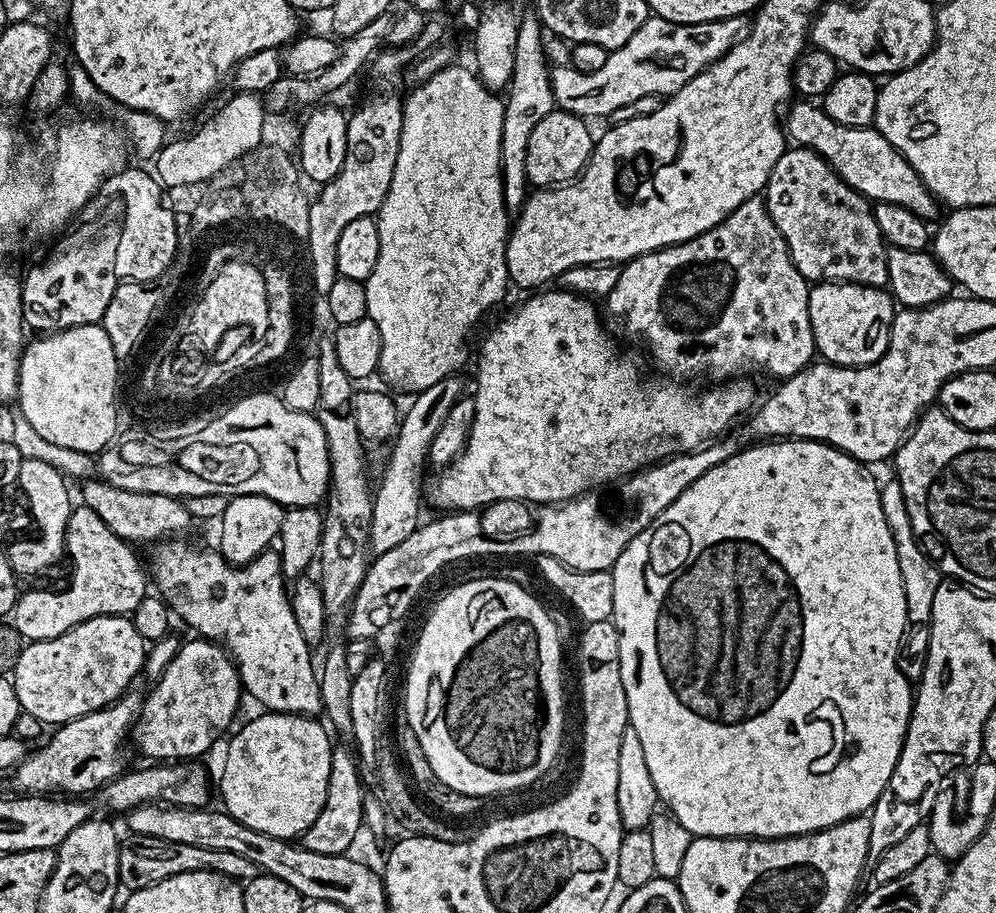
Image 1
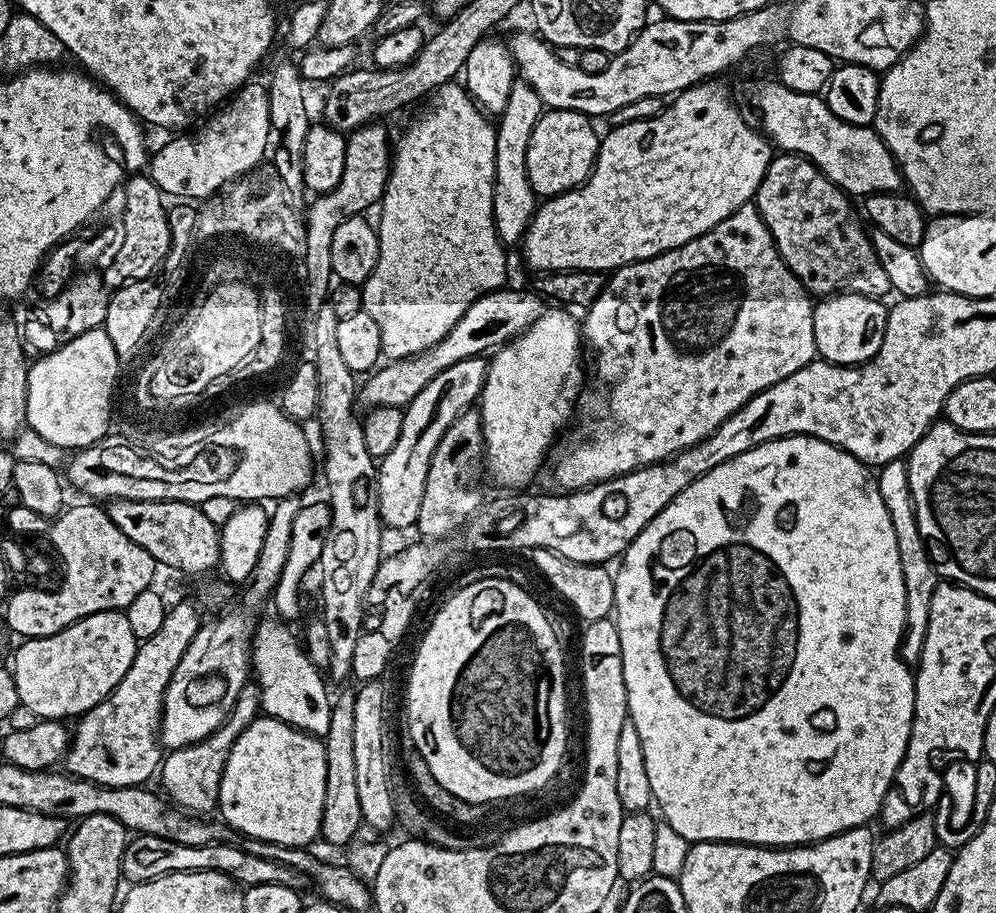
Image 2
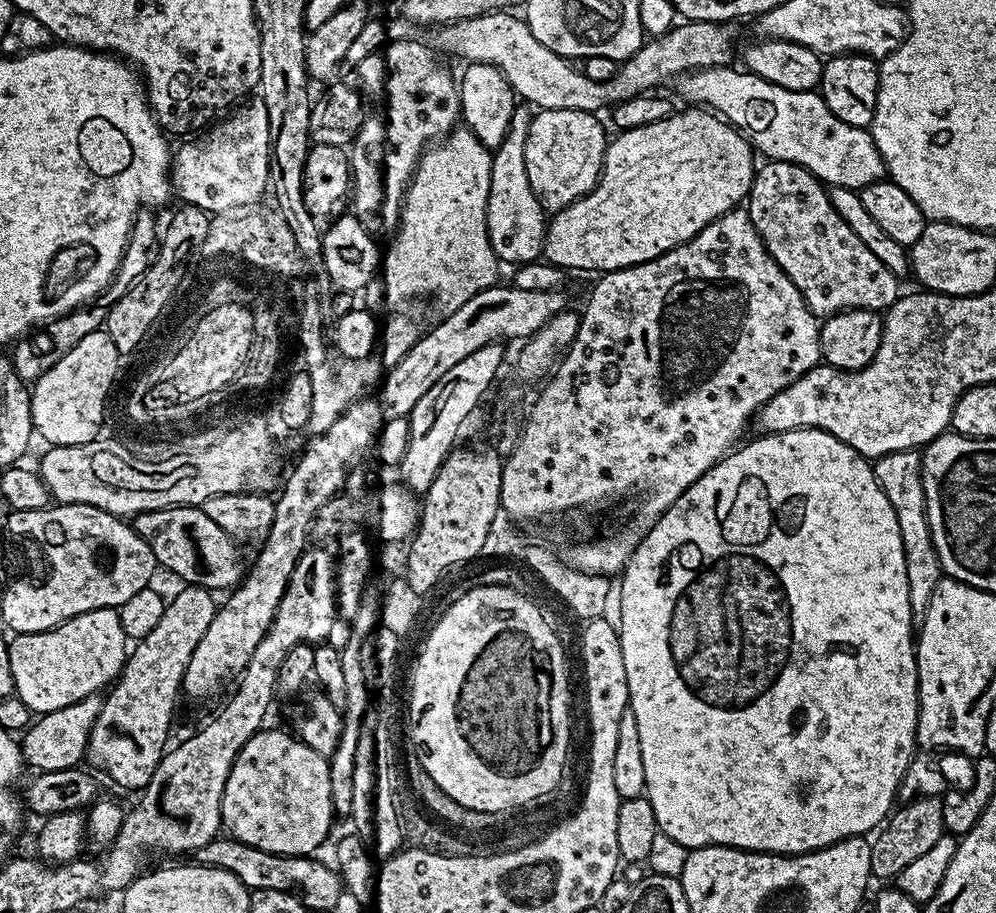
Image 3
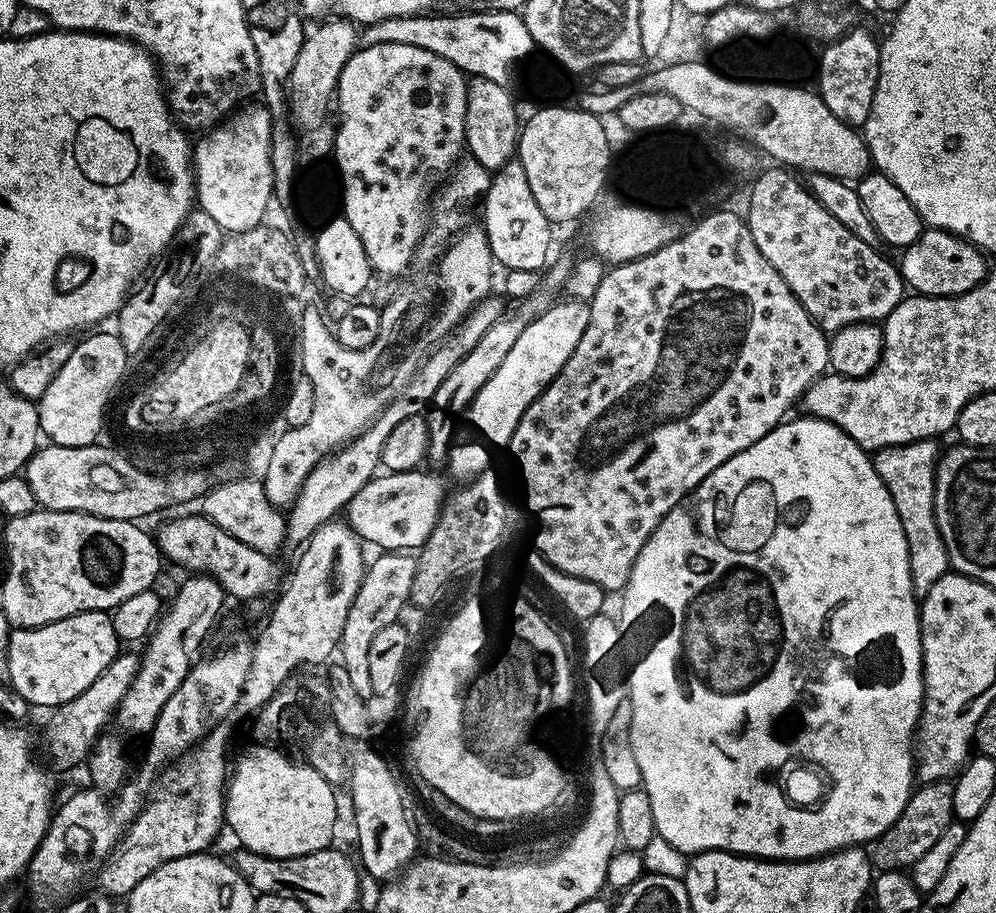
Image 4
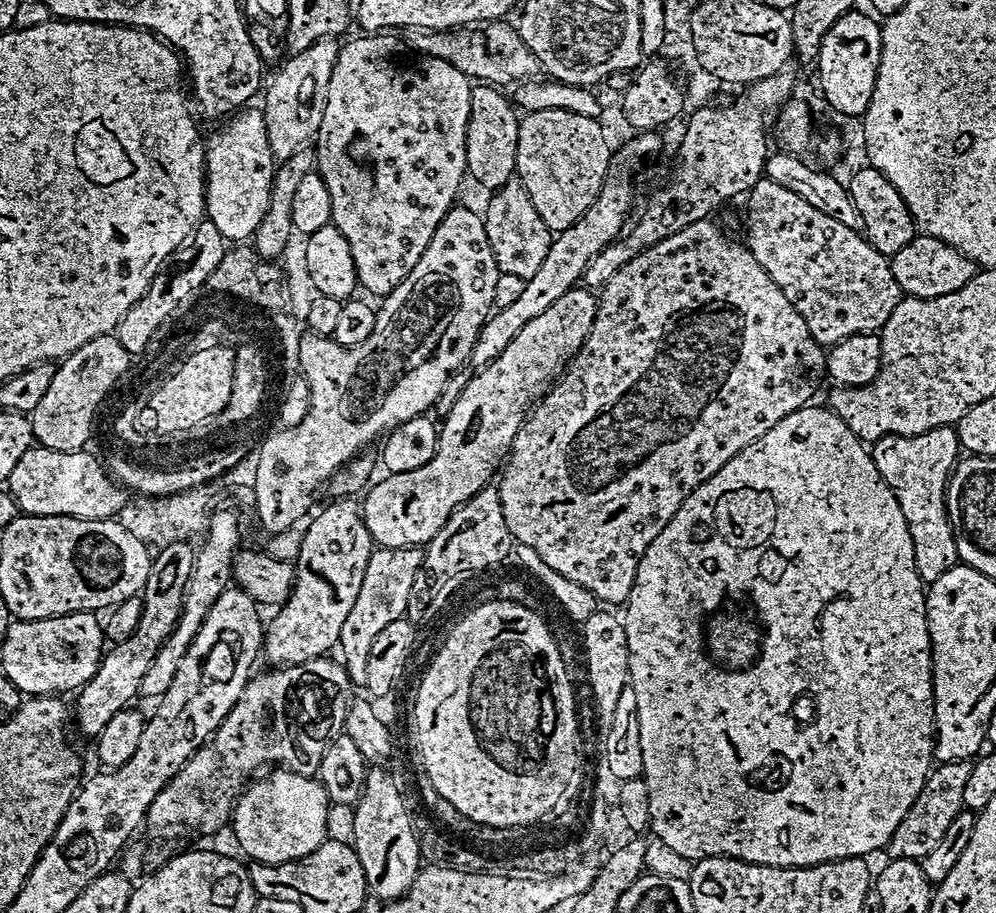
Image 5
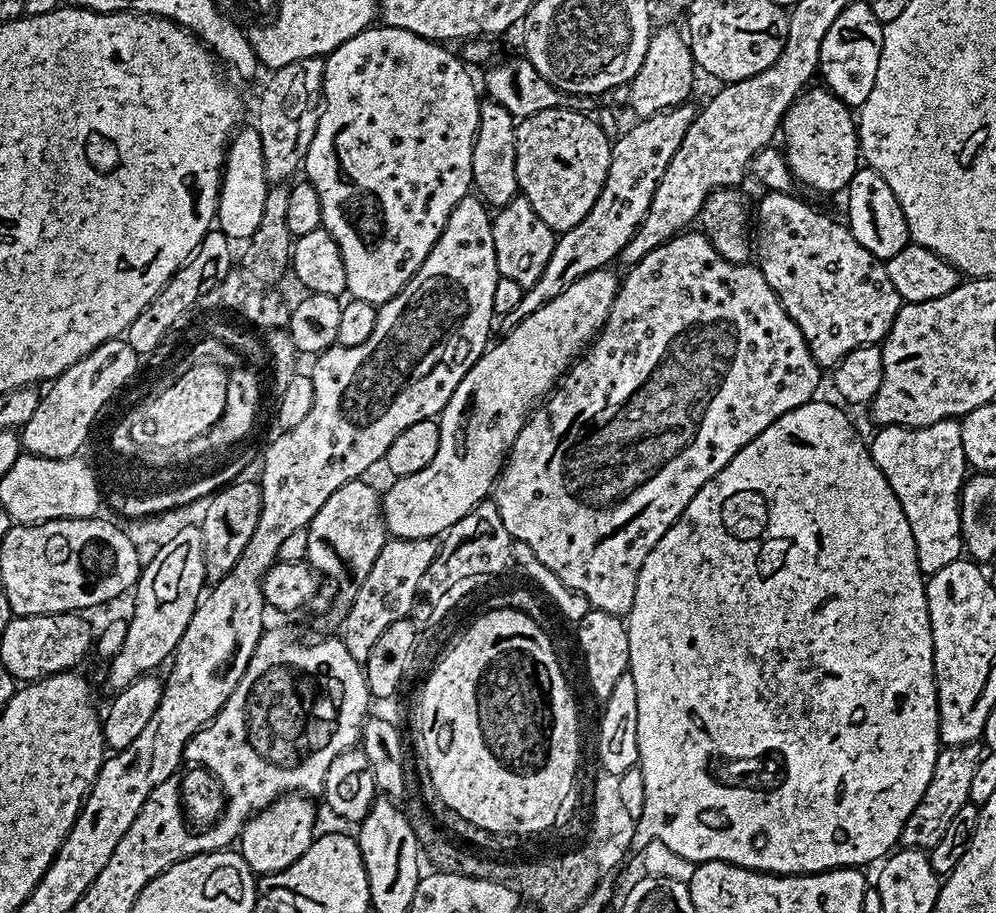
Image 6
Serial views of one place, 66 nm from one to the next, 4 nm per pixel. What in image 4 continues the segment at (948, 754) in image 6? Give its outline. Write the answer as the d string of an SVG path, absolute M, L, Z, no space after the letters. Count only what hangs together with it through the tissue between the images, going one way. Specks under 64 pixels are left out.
M941 778L921 783L913 791L902 814L898 814L894 826L890 826L884 831L871 849L870 859L880 872L910 870L914 866L914 862L918 862L918 858L922 858L922 854L928 853L934 847L934 842L938 842L939 836L942 835L942 830L946 830L946 826L954 823L952 785L951 779Z

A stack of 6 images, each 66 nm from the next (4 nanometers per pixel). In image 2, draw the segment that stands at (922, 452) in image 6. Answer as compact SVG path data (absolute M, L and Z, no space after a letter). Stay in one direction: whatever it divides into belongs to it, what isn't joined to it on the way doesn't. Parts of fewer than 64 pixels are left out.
M903 459L892 460L883 465L879 472L876 485L882 494L882 502L886 502L890 522L894 522L894 538L898 538L898 554L902 558L902 578L906 586L906 627L900 655L905 664L912 666L919 661L920 648L924 644L926 626L930 618L930 602L934 598L934 590L938 583L938 568L928 555L928 547L925 546L922 534L918 530L916 511L908 485L907 463Z

